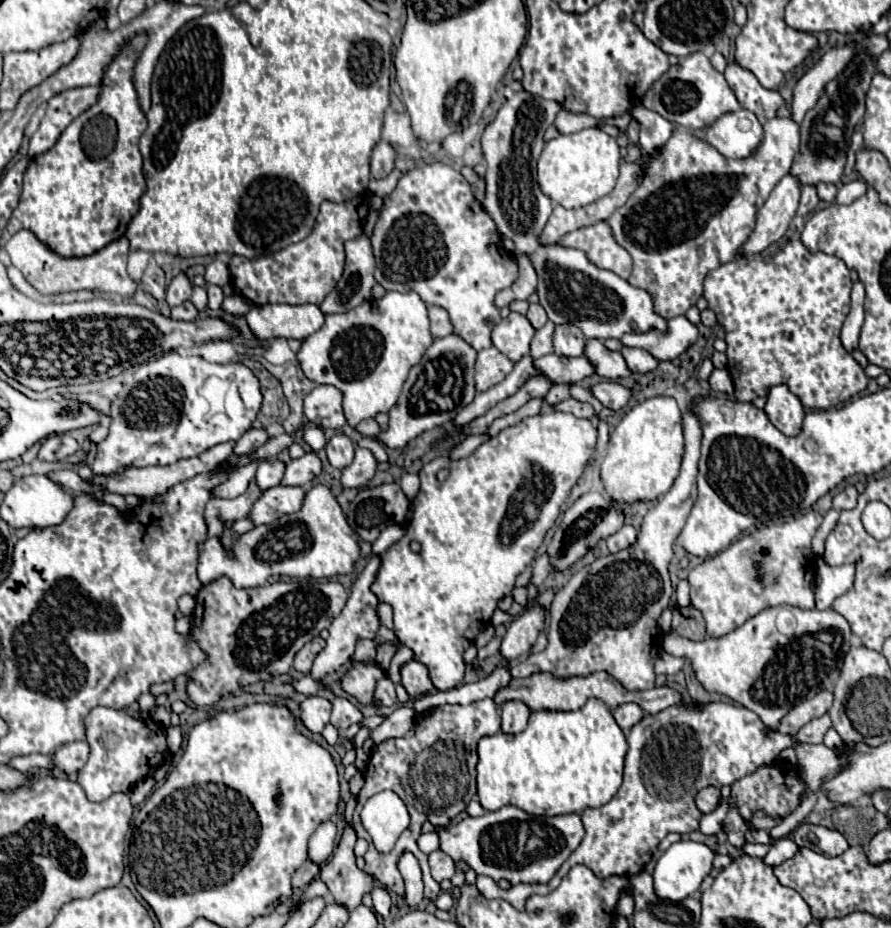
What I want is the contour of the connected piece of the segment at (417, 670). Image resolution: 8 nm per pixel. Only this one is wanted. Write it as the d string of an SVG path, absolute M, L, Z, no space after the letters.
M407 661L405 665L401 665L399 673L401 673L401 685L407 689L411 699L417 699L425 693L435 691L435 687L429 679L427 667L419 661Z

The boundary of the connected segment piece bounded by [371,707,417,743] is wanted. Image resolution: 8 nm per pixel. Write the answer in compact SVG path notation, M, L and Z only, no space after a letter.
M411 707L397 709L371 733L371 739L375 743L383 743L385 739L391 739L391 737L403 737L413 727L415 717L417 717L417 713Z

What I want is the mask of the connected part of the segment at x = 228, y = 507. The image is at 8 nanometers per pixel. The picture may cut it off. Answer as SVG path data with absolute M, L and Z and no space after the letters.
M252 481L246 492L237 499L209 499L205 507L205 523L207 523L207 535L217 537L223 529L223 521L235 521L235 519L249 519L253 503L261 497L263 492Z

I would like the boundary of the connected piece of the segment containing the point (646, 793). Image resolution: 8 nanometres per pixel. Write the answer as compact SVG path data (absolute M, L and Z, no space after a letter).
M677 703L657 715L645 715L627 735L629 751L625 757L623 785L609 803L581 813L585 837L555 877L549 883L519 883L509 891L503 891L491 877L477 875L477 889L487 899L505 899L523 911L529 895L551 893L573 865L585 865L603 879L611 875L631 877L643 869L649 853L655 851L667 833L683 835L699 827L701 813L693 799L699 789L709 785L731 785L731 781L753 773L759 765L773 763L783 749L795 747L795 743L821 743L829 727L831 719L829 715L823 715L801 727L797 735L783 735L765 727L757 713L729 703Z

